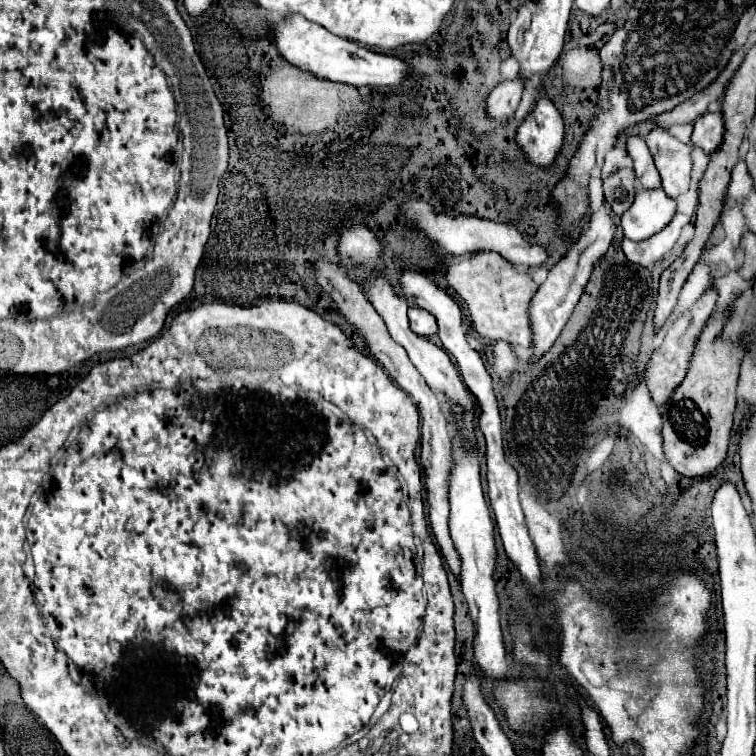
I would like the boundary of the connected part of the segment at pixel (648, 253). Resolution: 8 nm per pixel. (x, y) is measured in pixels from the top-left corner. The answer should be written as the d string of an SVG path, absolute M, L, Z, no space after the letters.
M675 213L675 217L671 219L671 223L659 231L657 235L645 239L645 241L631 241L631 239L623 239L621 249L625 253L625 257L637 265L651 265L655 261L659 261L661 257L665 257L673 245L679 239L681 229L689 223L691 219L683 213Z

